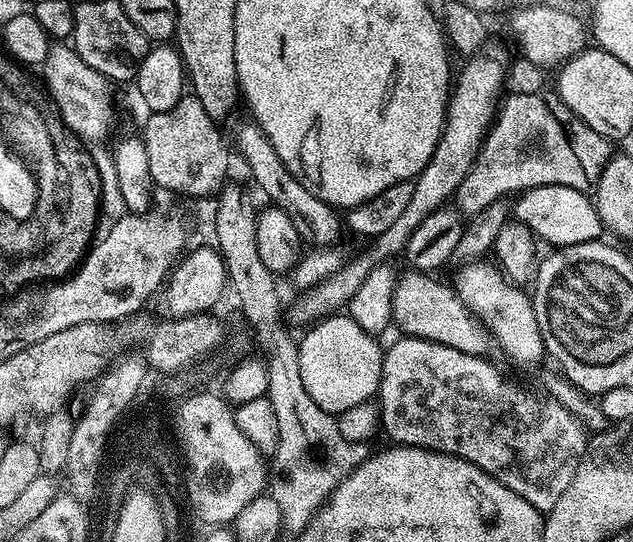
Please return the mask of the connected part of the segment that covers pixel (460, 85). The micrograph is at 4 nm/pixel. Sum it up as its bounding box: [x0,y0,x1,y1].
[303,51,506,315]

